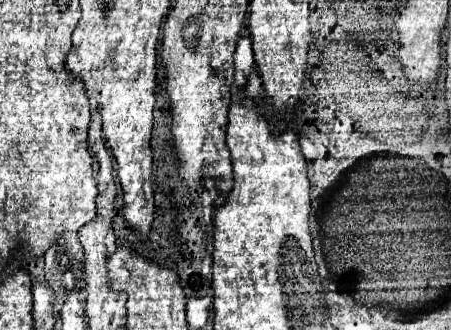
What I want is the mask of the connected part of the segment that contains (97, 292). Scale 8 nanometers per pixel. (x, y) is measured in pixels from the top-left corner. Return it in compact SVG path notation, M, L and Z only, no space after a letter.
M99 110L93 112L93 120L91 120L91 130L89 130L89 146L99 162L99 212L97 218L93 222L89 222L87 226L83 226L83 230L79 230L79 240L81 246L85 250L85 290L87 290L87 300L85 300L85 310L87 314L125 314L125 302L127 296L125 294L115 294L109 288L109 278L107 278L107 234L111 230L111 218L115 216L113 212L113 200L115 200L115 184L111 178L111 156L105 148L101 130L99 130Z

